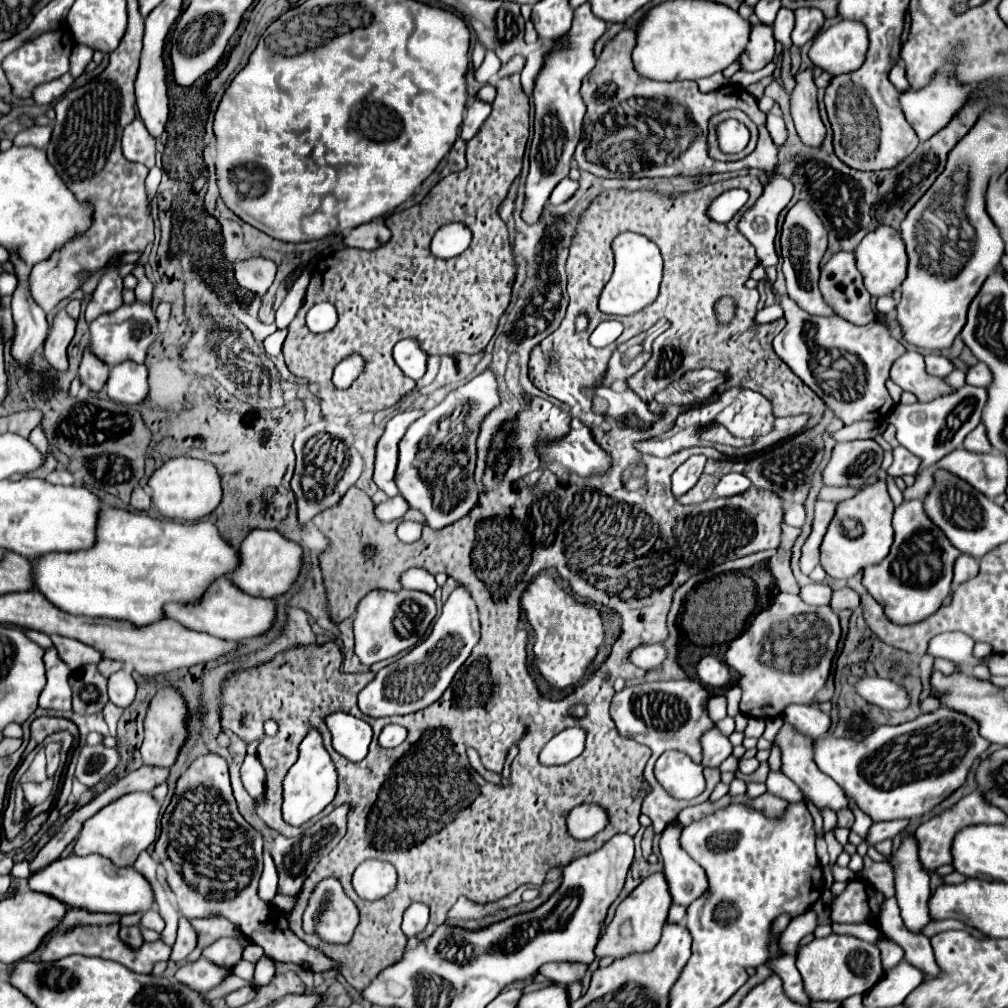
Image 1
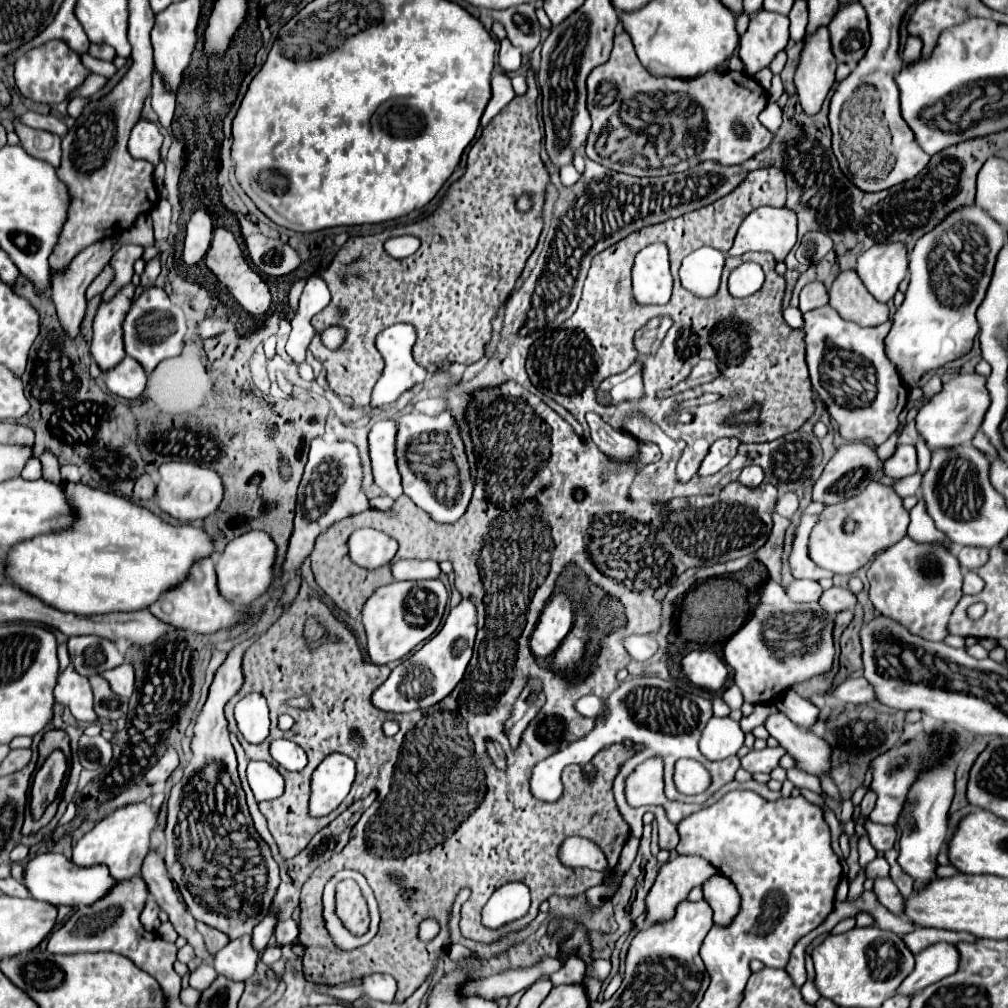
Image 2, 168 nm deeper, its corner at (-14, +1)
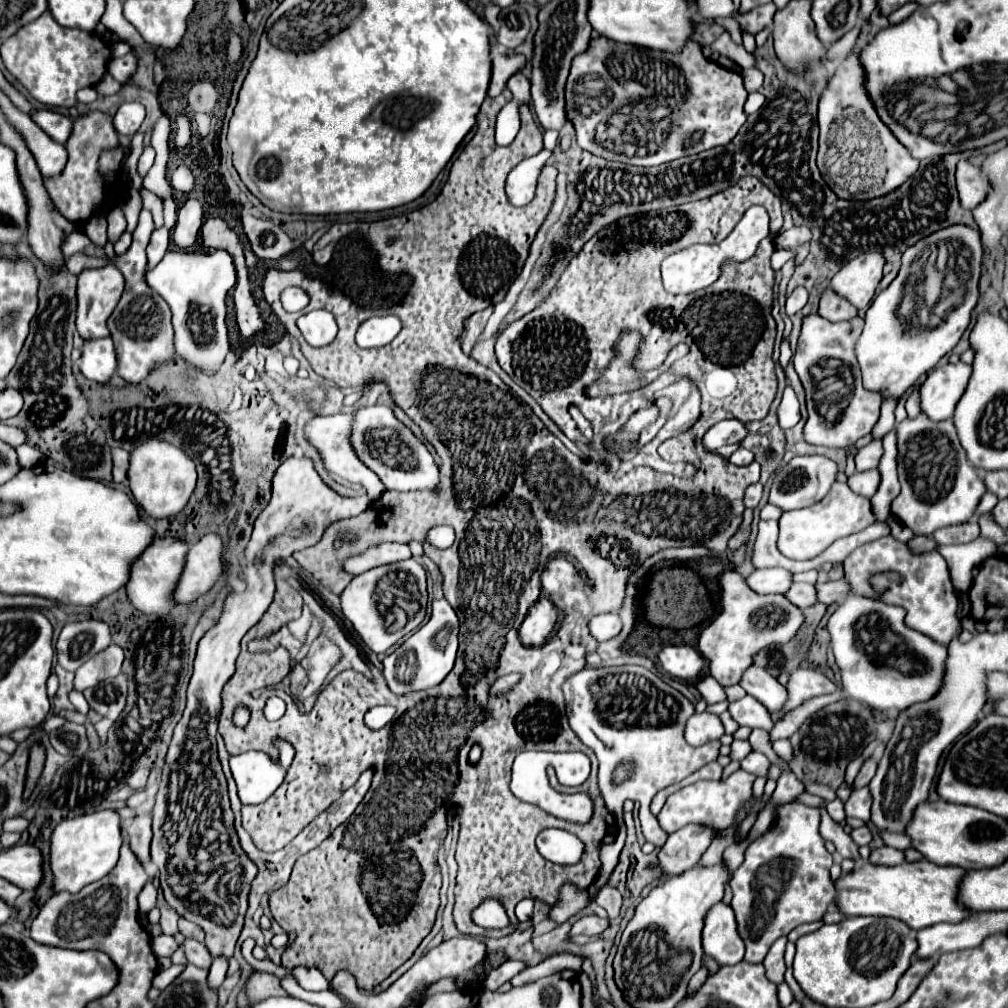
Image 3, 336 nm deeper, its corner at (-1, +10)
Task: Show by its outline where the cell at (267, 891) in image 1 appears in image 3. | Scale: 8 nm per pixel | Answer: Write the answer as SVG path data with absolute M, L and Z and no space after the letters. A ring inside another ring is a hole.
M213 958L211 970L209 970L209 984L215 986L215 988L219 988L221 982L225 980L227 968L229 968L229 958Z

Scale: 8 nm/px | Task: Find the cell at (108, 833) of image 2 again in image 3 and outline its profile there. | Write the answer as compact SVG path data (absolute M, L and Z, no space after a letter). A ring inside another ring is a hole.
M113 808L95 810L73 820L57 824L51 836L51 870L55 874L55 892L69 890L79 892L83 886L101 880L113 870L123 846L123 820Z

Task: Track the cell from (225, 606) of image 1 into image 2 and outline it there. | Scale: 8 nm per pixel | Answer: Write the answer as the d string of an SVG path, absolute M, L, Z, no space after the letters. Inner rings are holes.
M200 559L192 565L186 579L178 583L176 587L164 591L150 607L148 611L160 619L166 625L172 625L176 629L186 629L194 633L216 633L218 629L230 627L238 621L242 621L246 615L238 611L238 607L230 607L222 595L218 595L216 587L216 573L214 573L214 561L212 559Z

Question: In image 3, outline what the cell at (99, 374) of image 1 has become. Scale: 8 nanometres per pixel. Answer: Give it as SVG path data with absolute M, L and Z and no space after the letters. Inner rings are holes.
M107 264L105 268L93 268L93 270L83 270L79 274L79 284L77 284L77 330L81 334L83 340L89 338L107 338L109 336L109 328L107 328L107 320L109 314L115 310L123 288L125 288L125 278L123 274L117 270L115 264Z

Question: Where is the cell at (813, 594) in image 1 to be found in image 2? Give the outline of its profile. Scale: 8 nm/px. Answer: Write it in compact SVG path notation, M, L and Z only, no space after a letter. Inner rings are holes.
M794 579L790 585L786 585L786 595L792 601L818 601L820 593L822 587L810 579Z

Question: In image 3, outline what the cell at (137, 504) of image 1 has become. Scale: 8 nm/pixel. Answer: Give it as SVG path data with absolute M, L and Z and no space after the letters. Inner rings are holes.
M113 448L113 482L127 482L129 470L129 452Z

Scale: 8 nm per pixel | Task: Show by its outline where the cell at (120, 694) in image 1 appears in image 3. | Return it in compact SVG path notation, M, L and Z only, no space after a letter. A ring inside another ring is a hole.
M111 644L101 654L95 654L85 666L81 666L75 672L75 690L85 690L91 686L97 686L105 678L115 678L121 672L123 664L123 650L115 644Z

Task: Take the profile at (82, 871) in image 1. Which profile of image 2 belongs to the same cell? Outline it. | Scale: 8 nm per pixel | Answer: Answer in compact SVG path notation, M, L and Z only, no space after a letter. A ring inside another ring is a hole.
M42 853L24 865L24 881L22 883L26 885L30 895L38 901L46 901L52 905L70 905L70 907L76 905L76 907L80 907L80 905L94 903L94 899L100 899L104 895L104 891L114 887L116 881L110 879L106 867L80 869L80 867L74 867L74 863L68 861L60 853Z

